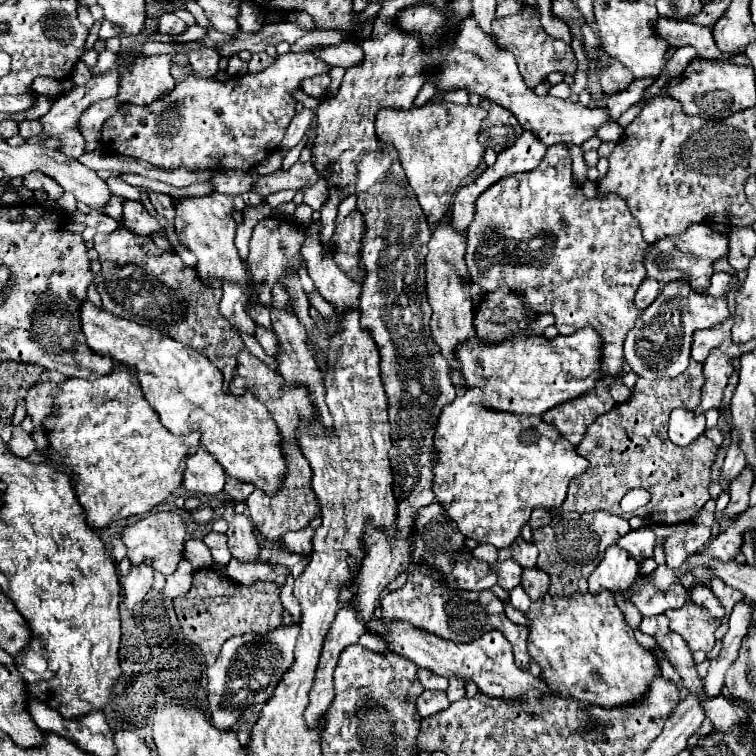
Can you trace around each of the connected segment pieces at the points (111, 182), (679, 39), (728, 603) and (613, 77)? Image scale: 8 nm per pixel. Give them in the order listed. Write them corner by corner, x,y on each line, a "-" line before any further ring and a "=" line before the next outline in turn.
110,176
106,182
108,182
108,188
112,190
112,194
118,194
126,200
140,200
140,190
126,184
120,176
=
658,18
656,32
664,38
670,46
692,46
700,58
708,60
724,60
728,54
720,52
712,40
712,30
708,26
698,26
688,20
670,20
=
712,578
710,580
710,588
712,588
714,596
720,600
722,608
726,610
726,614
730,614
734,604
744,598
744,594
740,594
740,590
736,590
732,586
724,586
724,582
720,582
720,578
=
600,50
600,84
606,94
616,94
626,90
634,82
634,76
616,60

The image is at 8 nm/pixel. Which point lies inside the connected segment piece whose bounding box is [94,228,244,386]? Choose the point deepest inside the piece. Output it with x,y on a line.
141,282

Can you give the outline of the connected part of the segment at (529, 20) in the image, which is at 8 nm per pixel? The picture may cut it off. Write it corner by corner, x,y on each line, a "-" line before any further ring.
526,6
520,14
514,16
506,16
494,22
494,38
498,42
500,48
510,50
514,54
514,58
518,60
518,68
522,78
526,80
528,88
534,88
536,84
540,84
542,80
546,80
546,76
554,70
560,70
562,74
574,74
576,70
576,58
574,52
568,44
550,38
538,20
538,12
532,6

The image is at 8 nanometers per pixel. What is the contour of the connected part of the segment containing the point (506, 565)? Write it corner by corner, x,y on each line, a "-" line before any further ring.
506,560
498,566
498,586
502,586
504,590
512,590
514,586
520,584
520,576
522,576
522,568
518,562
512,562
512,560

